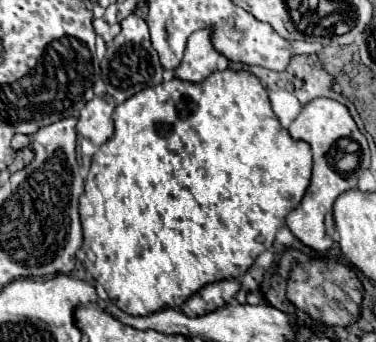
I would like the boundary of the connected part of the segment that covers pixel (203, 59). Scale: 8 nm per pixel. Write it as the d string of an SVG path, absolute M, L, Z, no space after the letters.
M207 27L189 37L183 61L175 69L175 77L201 83L213 72L223 71L229 67L229 60L215 51L211 43L211 33L213 27Z

